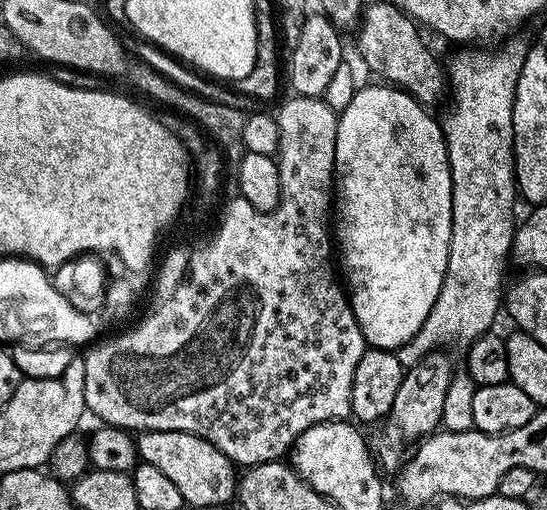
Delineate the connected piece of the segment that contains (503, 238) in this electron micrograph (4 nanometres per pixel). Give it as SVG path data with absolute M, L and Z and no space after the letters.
M514 36L506 40L502 49L484 53L481 47L465 47L462 53L447 61L447 85L451 90L453 106L449 114L440 118L441 132L445 135L445 146L451 167L451 243L447 271L439 299L431 307L431 315L423 319L423 327L400 349L396 350L399 363L410 367L433 350L447 345L468 346L470 341L483 336L494 328L493 320L503 309L503 286L505 281L505 260L508 262L513 247L513 236L517 234L519 216L513 208L519 202L517 168L513 165L513 108L515 87L523 71L523 63L529 54L530 42Z

